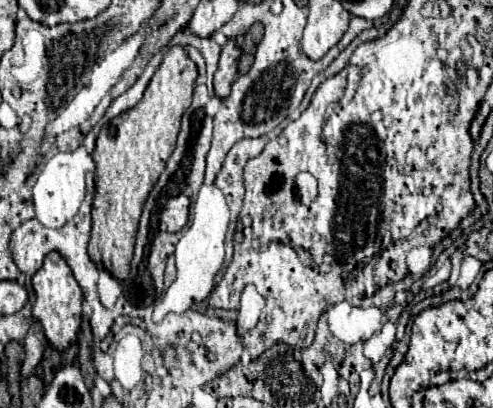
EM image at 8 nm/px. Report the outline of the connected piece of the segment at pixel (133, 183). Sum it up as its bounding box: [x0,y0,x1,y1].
[88,45,198,281]

